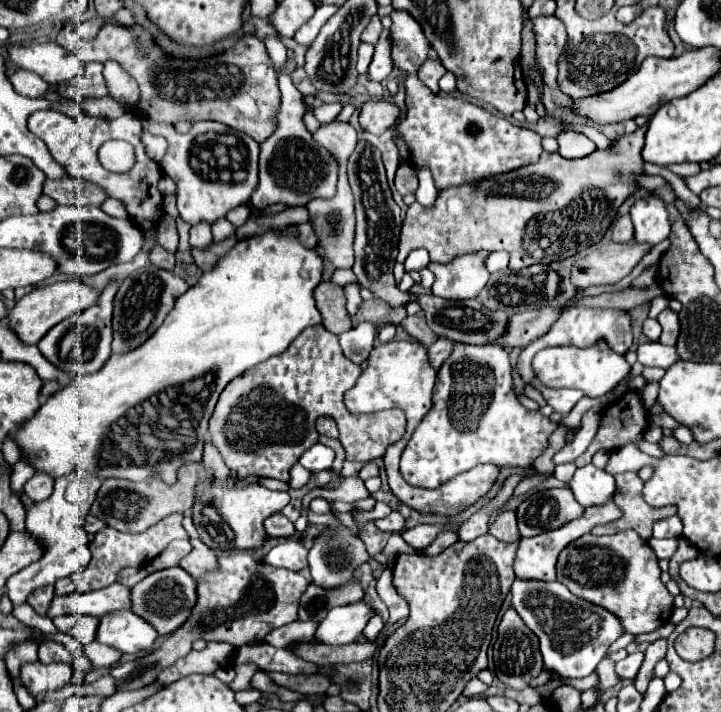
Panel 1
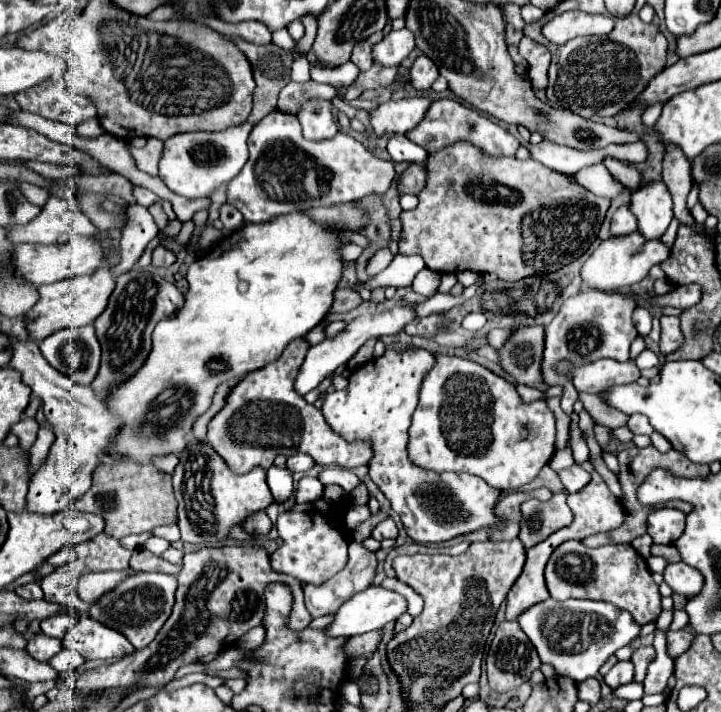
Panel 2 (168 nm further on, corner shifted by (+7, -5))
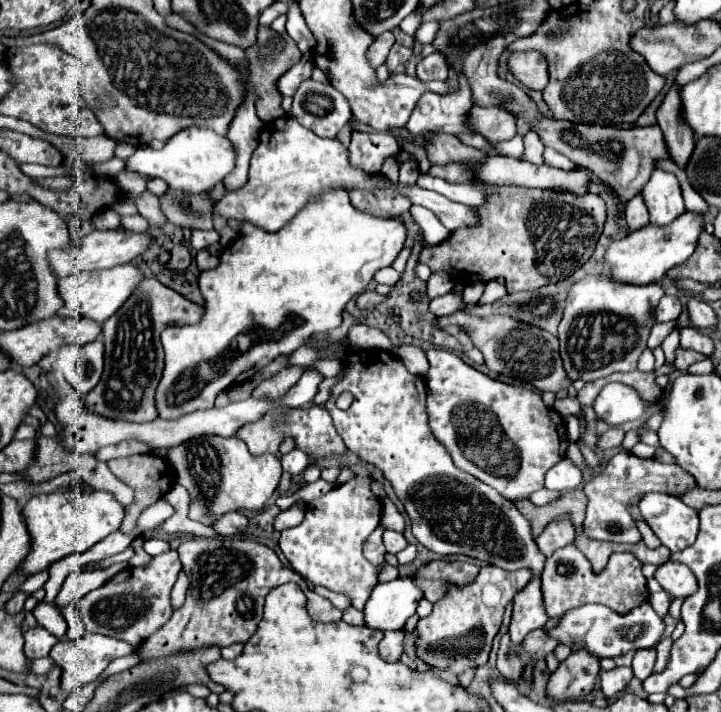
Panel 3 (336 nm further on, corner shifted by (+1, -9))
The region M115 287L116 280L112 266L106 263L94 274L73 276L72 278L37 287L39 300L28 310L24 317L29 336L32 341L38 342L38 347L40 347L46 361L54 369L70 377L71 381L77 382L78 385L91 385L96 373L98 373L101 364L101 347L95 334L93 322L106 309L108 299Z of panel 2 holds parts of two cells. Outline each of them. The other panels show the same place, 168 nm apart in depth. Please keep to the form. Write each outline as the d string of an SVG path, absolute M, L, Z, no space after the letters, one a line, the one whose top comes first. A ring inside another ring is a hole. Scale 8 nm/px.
M107 263L94 274L73 276L37 287L39 300L24 317L31 340L38 342L64 328L75 329L93 324L106 309L115 287L116 280L112 266Z
M93 324L80 328L64 328L50 334L44 340L38 341L38 347L46 361L59 370L62 374L70 377L71 381L78 385L91 385L101 364L101 347L98 343Z

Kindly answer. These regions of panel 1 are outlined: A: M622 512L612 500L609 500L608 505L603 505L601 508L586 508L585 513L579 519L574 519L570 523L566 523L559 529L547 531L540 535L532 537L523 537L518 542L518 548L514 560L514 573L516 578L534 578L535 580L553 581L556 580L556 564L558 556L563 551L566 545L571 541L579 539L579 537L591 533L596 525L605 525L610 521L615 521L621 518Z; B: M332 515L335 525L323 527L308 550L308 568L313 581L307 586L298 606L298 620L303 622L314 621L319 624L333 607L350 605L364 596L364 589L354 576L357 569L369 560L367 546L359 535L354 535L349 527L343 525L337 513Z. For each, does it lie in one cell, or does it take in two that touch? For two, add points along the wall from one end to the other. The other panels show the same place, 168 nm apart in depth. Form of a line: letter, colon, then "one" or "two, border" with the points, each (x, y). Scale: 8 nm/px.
A: one
B: two, border (354, 577), (337, 588), (323, 588), (312, 581)

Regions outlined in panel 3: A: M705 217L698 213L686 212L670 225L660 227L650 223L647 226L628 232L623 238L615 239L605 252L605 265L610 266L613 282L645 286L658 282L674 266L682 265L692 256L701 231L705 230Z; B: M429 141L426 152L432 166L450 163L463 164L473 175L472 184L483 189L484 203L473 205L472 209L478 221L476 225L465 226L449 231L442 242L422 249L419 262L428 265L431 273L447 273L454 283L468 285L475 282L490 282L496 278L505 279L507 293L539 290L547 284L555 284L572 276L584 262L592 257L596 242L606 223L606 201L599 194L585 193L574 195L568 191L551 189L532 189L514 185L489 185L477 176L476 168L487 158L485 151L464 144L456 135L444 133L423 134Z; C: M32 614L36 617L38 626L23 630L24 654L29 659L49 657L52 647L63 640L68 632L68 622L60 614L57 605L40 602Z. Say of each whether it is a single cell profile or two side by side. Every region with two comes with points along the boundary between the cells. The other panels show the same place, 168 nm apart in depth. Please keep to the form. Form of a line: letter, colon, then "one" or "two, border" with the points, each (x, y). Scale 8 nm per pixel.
A: one
B: one
C: two, border (38, 625), (45, 627), (59, 639)

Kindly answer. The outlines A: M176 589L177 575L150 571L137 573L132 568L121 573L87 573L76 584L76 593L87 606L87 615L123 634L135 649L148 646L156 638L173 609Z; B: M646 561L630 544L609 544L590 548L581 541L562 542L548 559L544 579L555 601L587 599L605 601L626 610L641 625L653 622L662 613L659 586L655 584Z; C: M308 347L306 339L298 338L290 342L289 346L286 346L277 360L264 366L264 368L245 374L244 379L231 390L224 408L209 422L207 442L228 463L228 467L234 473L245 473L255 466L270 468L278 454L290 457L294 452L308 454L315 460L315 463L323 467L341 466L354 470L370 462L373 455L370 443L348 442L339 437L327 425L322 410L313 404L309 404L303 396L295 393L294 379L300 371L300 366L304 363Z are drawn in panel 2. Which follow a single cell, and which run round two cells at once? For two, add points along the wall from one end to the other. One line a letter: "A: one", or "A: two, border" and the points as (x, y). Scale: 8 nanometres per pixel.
A: two, border (136, 573), (123, 578), (87, 606)
B: one
C: one

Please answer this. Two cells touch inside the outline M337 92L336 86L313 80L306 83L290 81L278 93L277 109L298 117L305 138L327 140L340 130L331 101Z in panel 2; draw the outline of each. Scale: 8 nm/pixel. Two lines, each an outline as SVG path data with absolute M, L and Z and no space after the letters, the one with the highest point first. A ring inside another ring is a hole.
M310 80L306 83L290 81L278 93L277 109L290 114L296 114L304 102L312 99L333 100L338 89L330 84L320 84Z
M312 99L304 102L295 116L300 121L305 138L312 141L333 138L340 130L332 101L328 99Z

